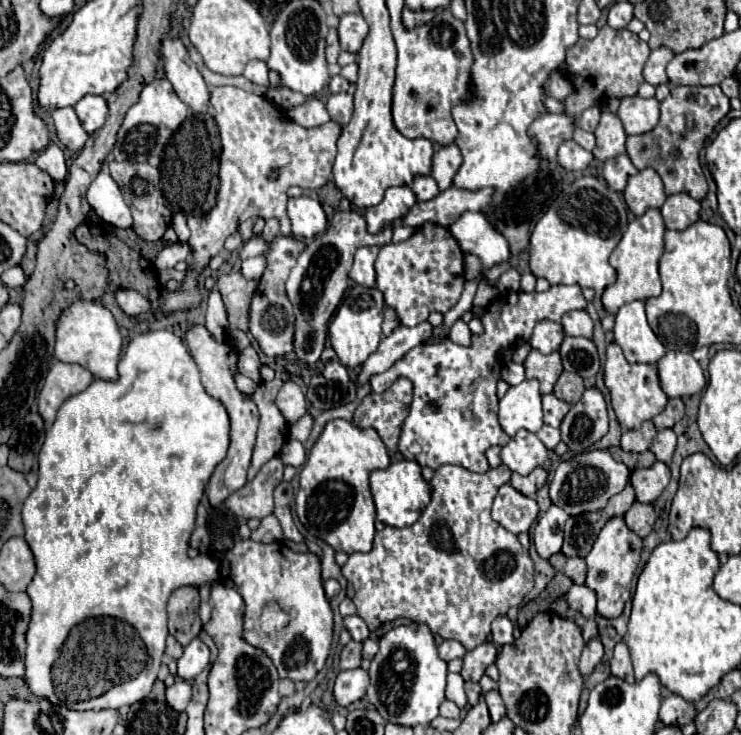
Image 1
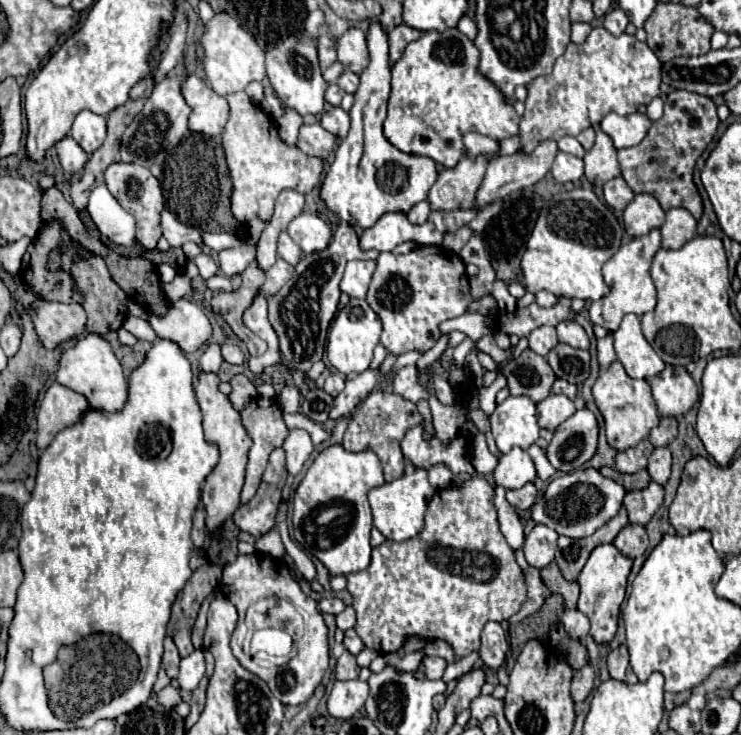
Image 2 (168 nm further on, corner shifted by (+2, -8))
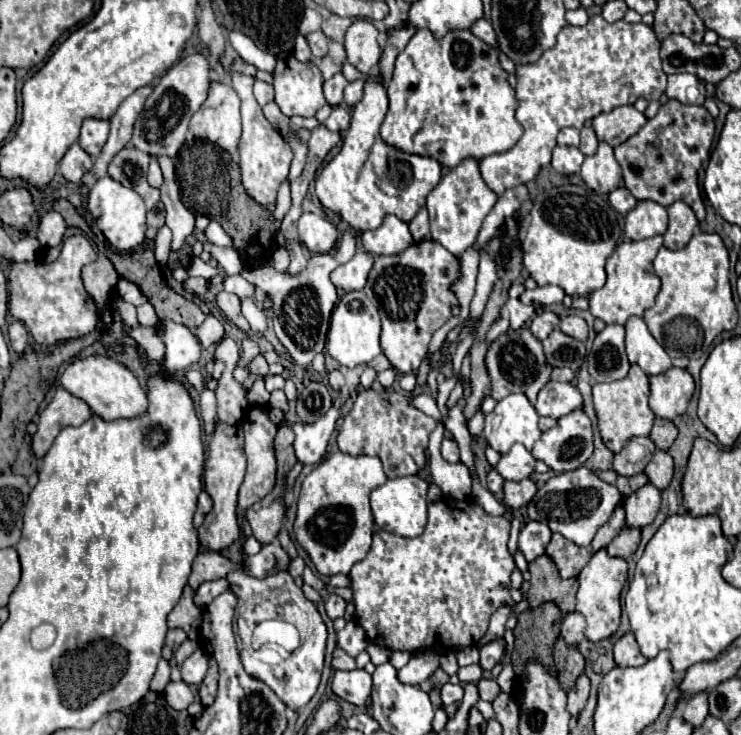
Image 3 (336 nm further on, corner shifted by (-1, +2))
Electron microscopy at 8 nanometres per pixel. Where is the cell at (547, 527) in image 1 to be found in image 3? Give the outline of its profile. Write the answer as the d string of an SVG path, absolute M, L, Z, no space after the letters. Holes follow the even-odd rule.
M528 521L520 531L518 549L526 557L526 561L530 563L536 557L544 555L550 537L552 537L552 531L548 529L548 525L538 523L538 521Z

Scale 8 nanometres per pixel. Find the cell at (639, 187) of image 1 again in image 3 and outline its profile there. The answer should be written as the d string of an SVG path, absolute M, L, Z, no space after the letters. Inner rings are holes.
M640 201L628 215L624 233L632 241L642 241L654 235L664 235L668 227L666 209L654 201Z

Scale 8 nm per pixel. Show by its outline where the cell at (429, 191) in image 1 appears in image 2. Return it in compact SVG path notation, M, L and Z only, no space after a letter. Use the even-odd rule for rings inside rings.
M421 201L421 203L413 205L413 209L407 213L407 219L409 219L411 223L425 223L429 211L431 211L429 201Z

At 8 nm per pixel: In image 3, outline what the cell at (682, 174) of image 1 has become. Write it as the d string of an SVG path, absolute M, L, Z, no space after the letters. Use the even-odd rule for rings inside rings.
M668 101L666 105L660 107L658 115L654 119L648 119L648 123L632 135L628 141L618 145L614 149L616 161L622 167L624 173L624 187L636 197L636 201L656 201L658 205L672 205L674 201L684 201L686 205L692 207L696 213L698 221L704 221L706 209L700 197L700 187L698 187L698 169L702 167L704 159L710 157L710 147L714 141L714 119L712 115L702 107L702 105L682 105L680 101Z

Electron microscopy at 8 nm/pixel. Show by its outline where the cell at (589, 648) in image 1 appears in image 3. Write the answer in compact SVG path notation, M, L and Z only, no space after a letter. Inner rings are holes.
M580 675L576 685L568 693L568 711L572 717L578 717L580 711L584 709L586 699L588 699L588 691L590 691L590 681L586 675Z

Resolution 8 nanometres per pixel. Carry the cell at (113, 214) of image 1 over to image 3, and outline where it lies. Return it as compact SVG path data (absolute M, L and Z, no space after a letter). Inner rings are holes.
M108 175L96 181L94 187L90 189L88 211L92 213L96 227L104 233L108 243L118 251L132 251L146 239L146 207L142 197Z

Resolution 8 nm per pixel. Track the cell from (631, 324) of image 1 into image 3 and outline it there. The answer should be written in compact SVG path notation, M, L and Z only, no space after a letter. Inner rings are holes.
M630 317L626 323L626 353L628 361L640 365L646 375L660 375L672 367L672 359L650 335L642 317Z

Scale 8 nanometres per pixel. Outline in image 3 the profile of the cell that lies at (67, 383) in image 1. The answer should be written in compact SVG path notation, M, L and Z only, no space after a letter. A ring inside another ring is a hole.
M58 387L56 395L48 403L48 407L40 413L38 431L32 437L32 451L34 451L34 455L38 459L42 459L48 453L50 445L54 443L56 435L64 427L68 427L68 425L78 427L84 421L88 421L90 417L92 417L92 411L82 399L70 395L64 387Z

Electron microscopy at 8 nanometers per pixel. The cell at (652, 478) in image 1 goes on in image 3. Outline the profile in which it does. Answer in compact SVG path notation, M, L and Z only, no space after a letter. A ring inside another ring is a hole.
M644 485L624 501L626 525L642 529L650 525L660 507L660 491L654 485Z

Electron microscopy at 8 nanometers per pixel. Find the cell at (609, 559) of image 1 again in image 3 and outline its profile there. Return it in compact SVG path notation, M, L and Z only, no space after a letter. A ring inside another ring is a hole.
M600 549L590 563L580 571L578 583L580 589L576 593L576 611L586 617L586 639L596 643L612 637L620 627L620 593L626 583L628 565L620 557L610 557L606 549Z

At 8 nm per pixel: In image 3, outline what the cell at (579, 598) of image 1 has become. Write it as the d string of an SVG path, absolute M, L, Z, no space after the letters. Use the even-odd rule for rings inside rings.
M568 613L562 621L560 637L566 641L566 645L576 647L584 639L584 629L586 629L586 619L580 613Z

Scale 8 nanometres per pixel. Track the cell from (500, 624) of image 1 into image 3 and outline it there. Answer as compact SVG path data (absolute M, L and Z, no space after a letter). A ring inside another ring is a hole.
M494 639L488 645L480 649L480 665L484 671L490 671L502 657L504 651L504 639Z

